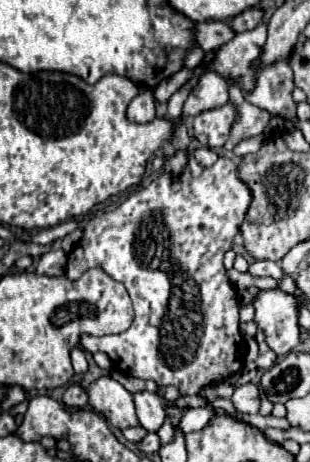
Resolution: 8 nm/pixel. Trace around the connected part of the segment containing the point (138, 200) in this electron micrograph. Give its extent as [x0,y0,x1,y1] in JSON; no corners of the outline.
[67,157,251,395]

